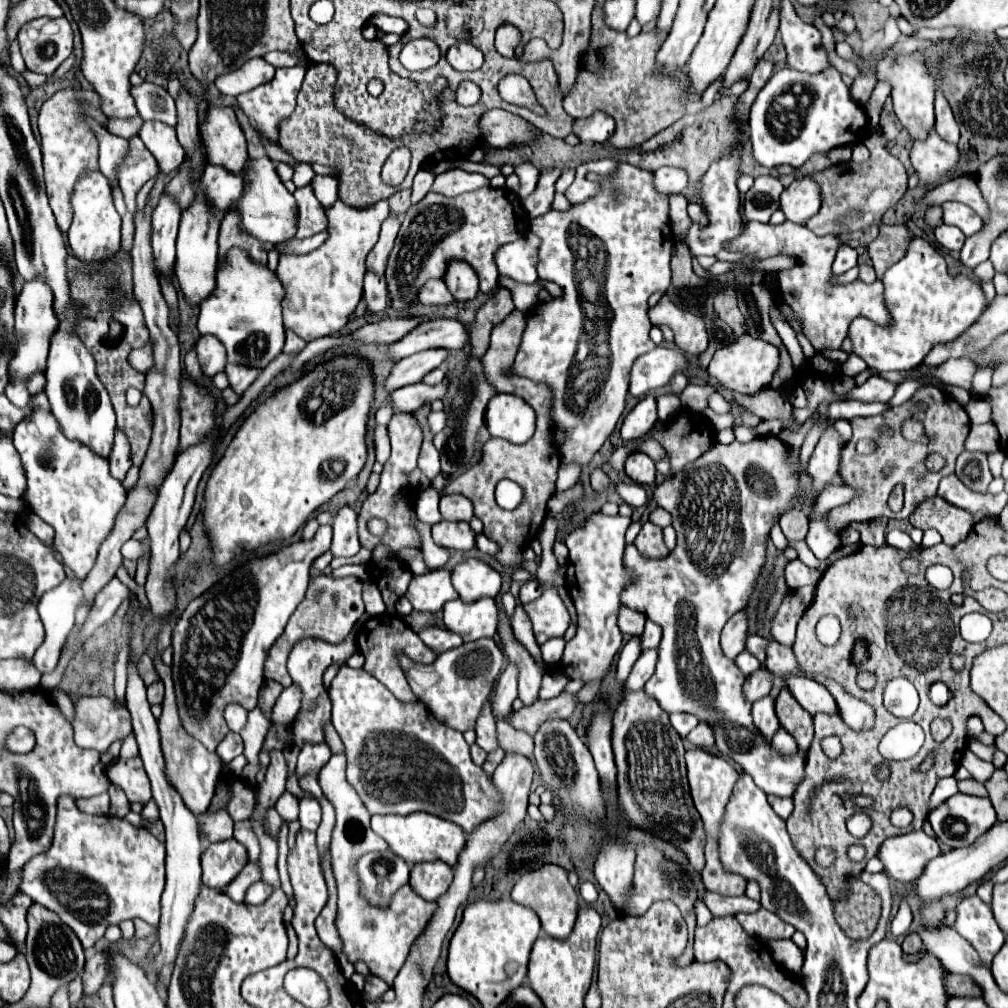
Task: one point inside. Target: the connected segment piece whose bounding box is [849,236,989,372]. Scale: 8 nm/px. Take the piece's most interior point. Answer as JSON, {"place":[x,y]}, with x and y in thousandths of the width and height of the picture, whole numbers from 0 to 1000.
{"place":[922,304]}

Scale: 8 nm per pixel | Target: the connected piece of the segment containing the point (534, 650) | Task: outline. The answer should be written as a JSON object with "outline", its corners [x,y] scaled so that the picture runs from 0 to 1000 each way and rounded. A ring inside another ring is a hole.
{"outline":[[[517,599],[511,601],[511,607],[507,611],[507,621],[509,621],[509,627],[511,627],[511,633],[525,645],[525,649],[535,655],[537,653],[537,647],[535,647],[535,639],[531,637],[531,631],[529,631],[529,623],[527,623],[527,615],[523,611],[523,607],[519,605]]]}

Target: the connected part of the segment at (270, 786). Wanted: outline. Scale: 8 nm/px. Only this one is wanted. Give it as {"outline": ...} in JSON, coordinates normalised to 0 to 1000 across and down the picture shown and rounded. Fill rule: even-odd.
{"outline":[[[269,744],[267,750],[269,750],[267,764],[263,766],[263,774],[255,780],[255,784],[257,784],[255,802],[257,804],[273,802],[273,796],[283,786],[283,776],[285,776],[285,758],[281,752],[281,746]]]}

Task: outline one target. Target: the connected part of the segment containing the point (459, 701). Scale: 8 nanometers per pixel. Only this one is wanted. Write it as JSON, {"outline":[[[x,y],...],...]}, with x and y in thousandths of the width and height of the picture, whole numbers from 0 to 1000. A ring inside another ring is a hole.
{"outline":[[[477,633],[473,637],[463,637],[451,645],[436,649],[430,659],[414,659],[410,665],[404,667],[404,675],[410,687],[422,696],[422,700],[438,718],[461,726],[465,722],[471,722],[477,700],[487,688],[499,661],[501,649],[491,639],[491,635]]]}

